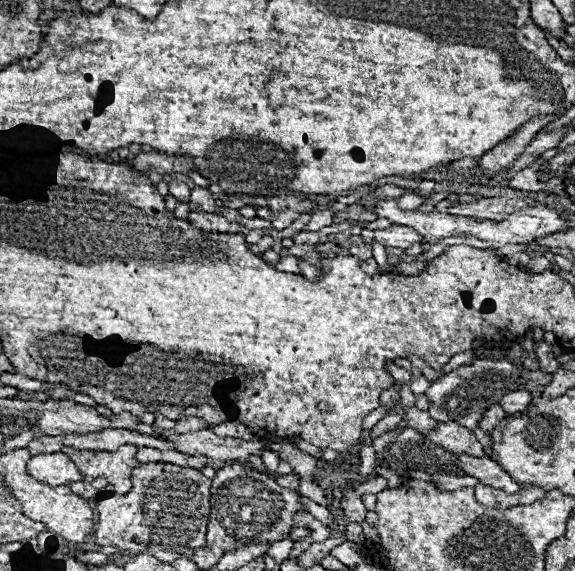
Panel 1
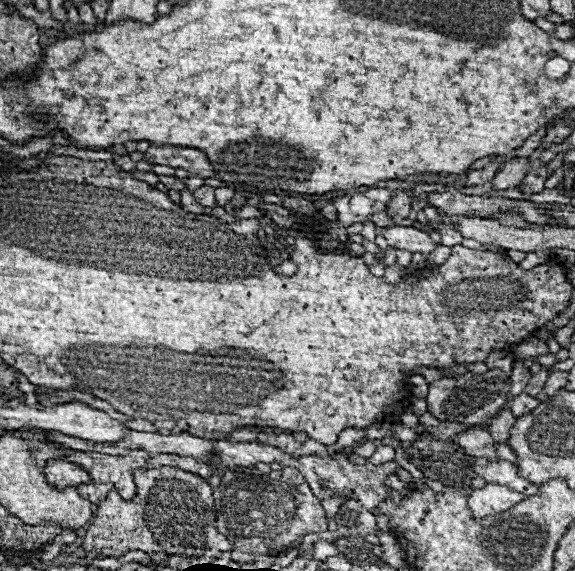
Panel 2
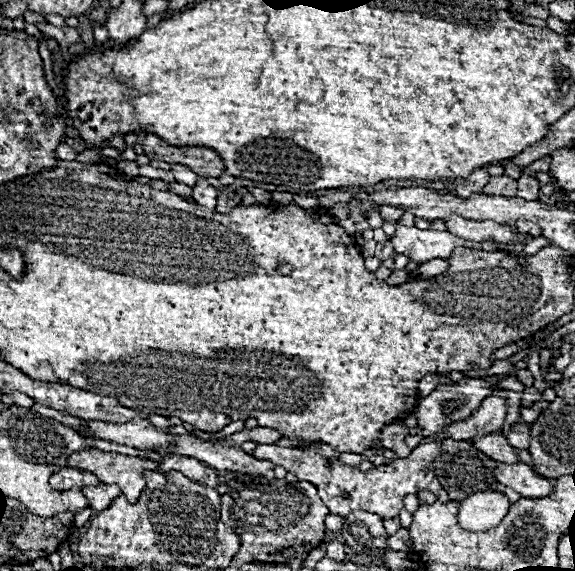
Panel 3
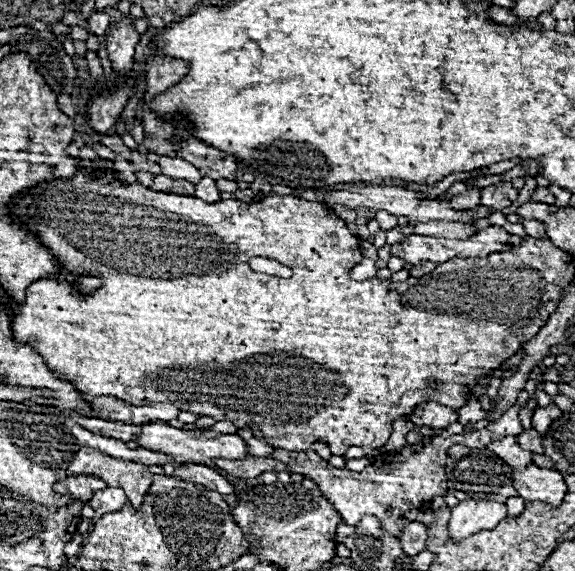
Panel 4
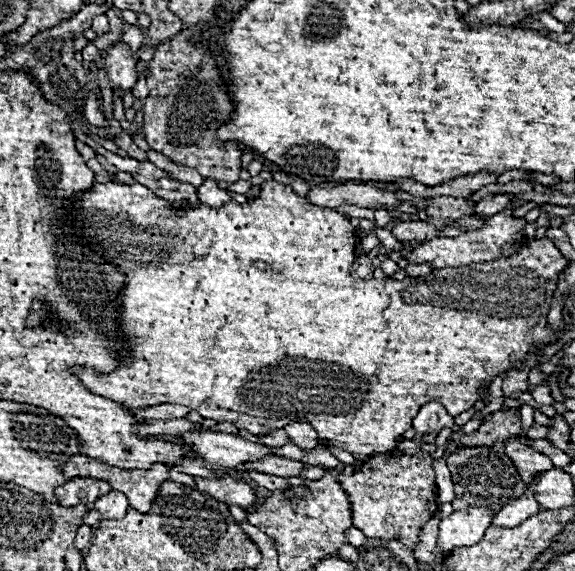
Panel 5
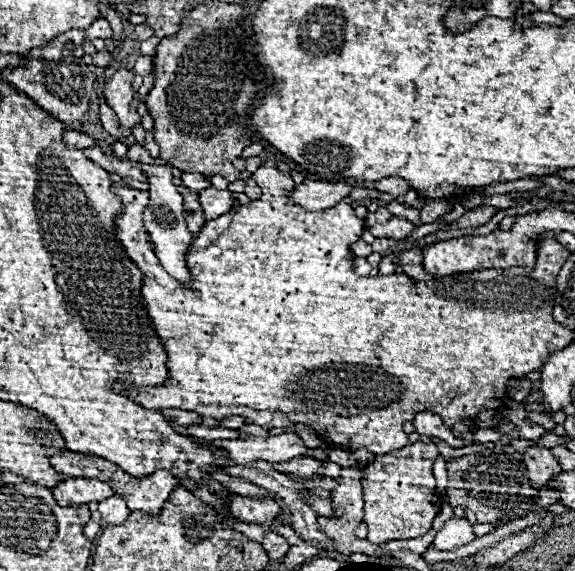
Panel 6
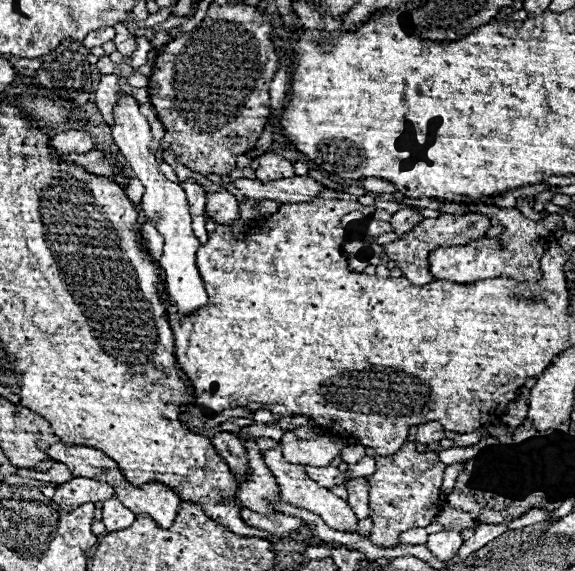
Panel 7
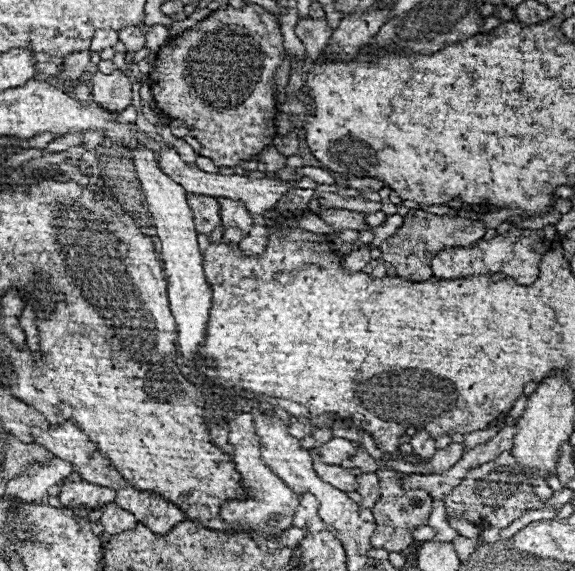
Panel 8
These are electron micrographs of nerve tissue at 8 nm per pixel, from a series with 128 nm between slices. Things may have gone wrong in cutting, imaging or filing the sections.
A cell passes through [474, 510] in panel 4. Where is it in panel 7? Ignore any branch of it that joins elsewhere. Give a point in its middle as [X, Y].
[444, 545]

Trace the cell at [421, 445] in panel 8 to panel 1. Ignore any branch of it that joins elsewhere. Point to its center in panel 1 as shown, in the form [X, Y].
[462, 397]

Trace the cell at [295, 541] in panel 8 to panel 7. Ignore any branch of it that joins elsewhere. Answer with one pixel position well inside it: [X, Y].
[280, 526]

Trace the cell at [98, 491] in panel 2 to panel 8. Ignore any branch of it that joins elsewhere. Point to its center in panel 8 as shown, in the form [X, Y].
[116, 521]

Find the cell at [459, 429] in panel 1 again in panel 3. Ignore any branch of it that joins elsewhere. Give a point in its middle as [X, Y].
[495, 445]

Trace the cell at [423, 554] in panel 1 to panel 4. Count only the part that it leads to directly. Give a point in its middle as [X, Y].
[517, 549]

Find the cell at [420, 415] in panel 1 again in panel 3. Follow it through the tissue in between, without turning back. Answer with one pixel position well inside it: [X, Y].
[491, 417]

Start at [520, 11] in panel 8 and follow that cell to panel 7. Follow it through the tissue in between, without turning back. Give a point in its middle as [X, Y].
[538, 2]

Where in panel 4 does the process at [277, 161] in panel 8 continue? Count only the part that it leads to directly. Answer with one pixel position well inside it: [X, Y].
[181, 320]

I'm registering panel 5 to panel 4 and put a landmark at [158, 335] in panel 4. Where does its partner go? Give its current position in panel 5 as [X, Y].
[158, 335]

